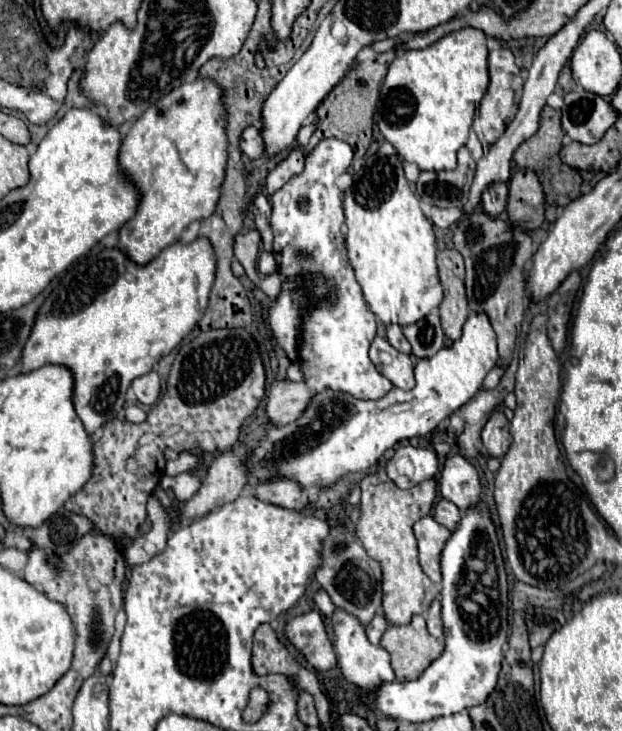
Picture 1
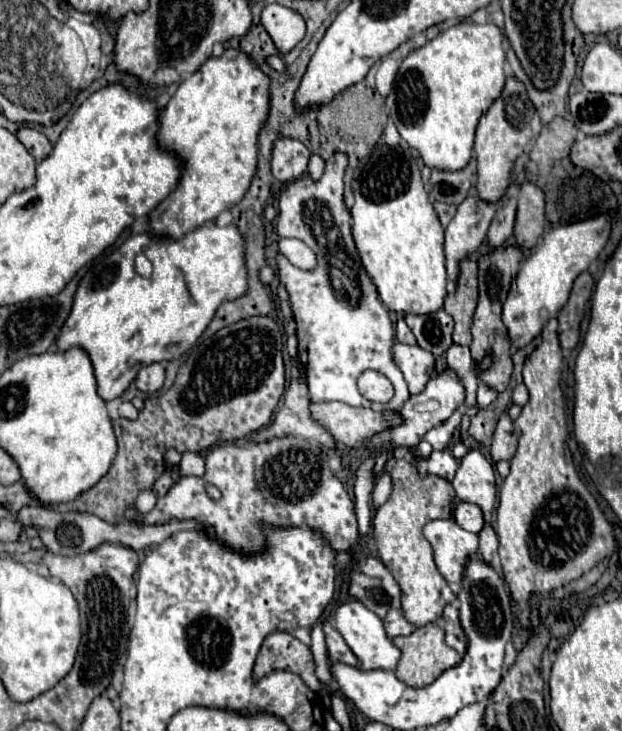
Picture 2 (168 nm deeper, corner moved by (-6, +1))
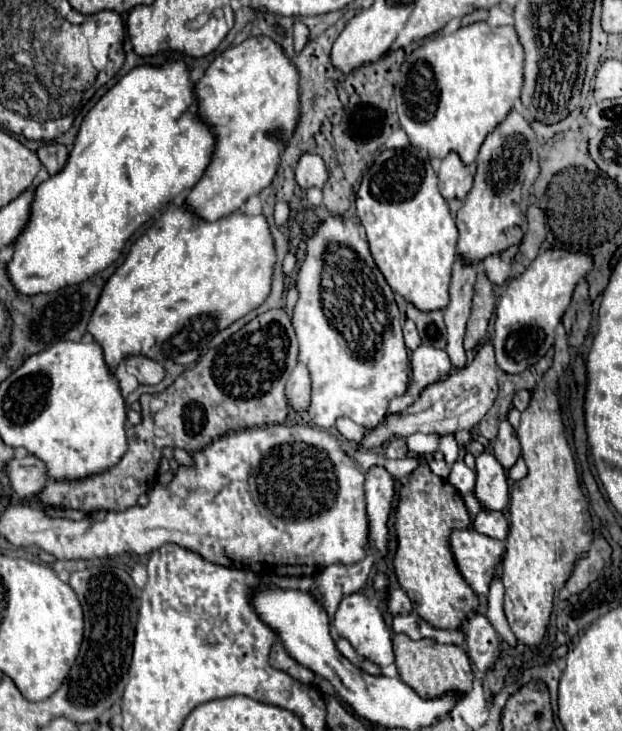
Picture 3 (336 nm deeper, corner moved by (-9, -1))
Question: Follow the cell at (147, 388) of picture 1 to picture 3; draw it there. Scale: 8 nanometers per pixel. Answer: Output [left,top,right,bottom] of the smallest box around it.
[125,355,165,385]

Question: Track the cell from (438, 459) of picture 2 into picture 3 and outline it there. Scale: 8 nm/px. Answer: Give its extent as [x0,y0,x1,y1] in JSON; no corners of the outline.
[447,459,475,495]

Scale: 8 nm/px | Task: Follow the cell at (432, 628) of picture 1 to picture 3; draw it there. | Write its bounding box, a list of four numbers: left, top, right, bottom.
[461,613,499,671]

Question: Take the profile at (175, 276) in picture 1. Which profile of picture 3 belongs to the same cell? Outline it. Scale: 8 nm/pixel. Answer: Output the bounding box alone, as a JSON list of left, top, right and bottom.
[87,205,275,371]

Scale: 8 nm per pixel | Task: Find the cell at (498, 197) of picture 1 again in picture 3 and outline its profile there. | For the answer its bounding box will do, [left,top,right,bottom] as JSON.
[483,245,517,285]

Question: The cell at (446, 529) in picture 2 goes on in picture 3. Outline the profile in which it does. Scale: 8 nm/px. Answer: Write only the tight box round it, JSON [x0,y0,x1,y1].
[449,529,505,595]

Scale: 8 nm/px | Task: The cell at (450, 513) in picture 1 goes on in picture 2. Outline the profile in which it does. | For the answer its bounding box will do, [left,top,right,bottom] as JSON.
[454,503,484,533]

